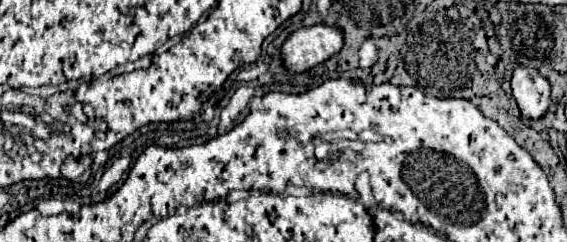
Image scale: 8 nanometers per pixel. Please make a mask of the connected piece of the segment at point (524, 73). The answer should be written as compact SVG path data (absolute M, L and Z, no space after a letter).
M517 65L511 75L511 89L513 89L513 97L525 117L537 119L537 117L545 115L545 111L551 103L551 97L549 97L551 85L535 67Z

